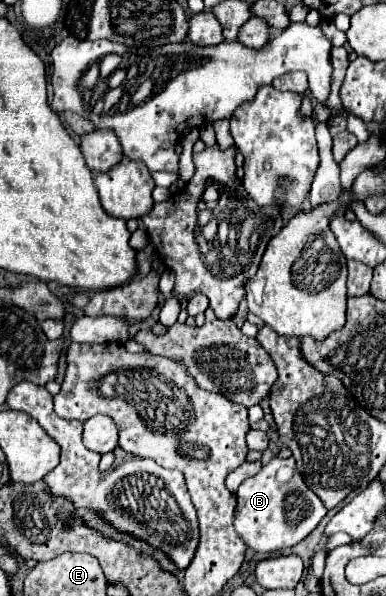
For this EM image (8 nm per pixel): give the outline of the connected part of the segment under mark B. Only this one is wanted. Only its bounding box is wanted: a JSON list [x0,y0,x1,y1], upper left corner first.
[234,457,328,553]

